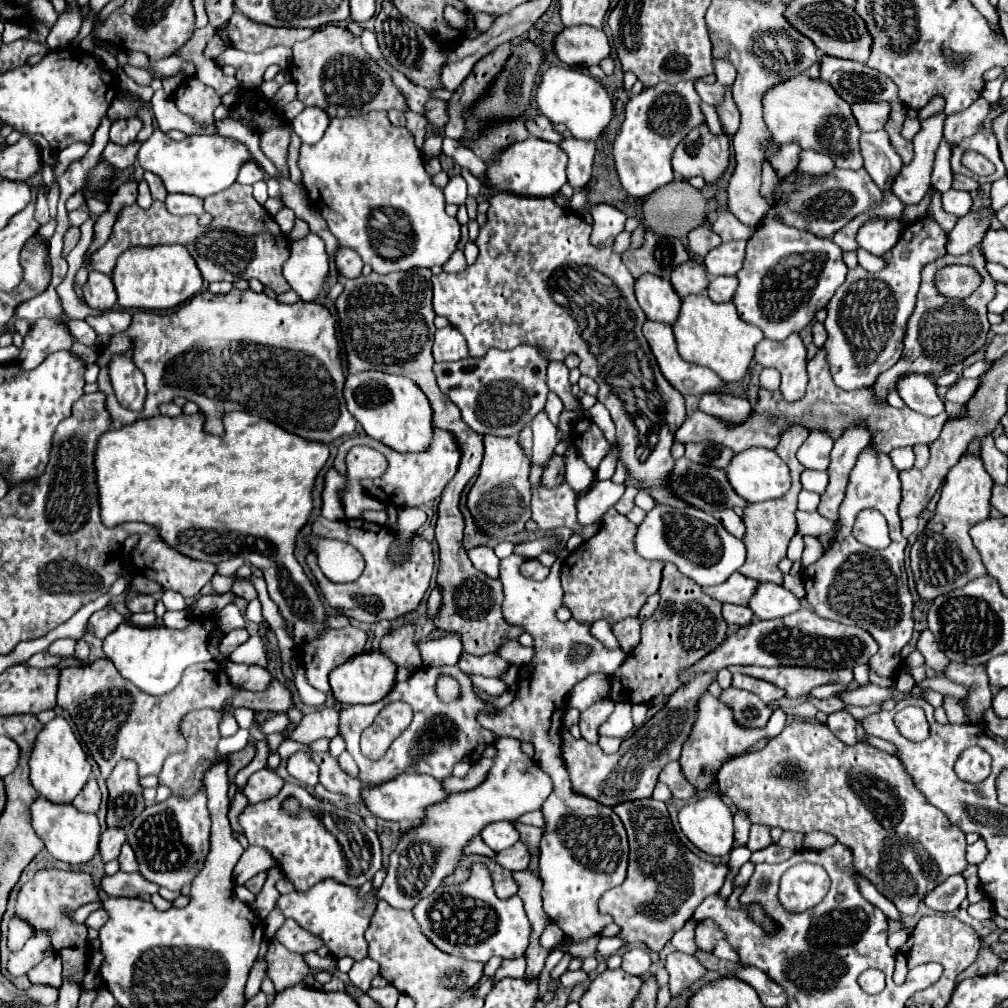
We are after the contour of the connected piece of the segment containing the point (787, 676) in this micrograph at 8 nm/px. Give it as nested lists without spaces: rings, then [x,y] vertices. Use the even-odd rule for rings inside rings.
[[[731,666],[731,672],[741,672],[759,680],[767,680],[777,688],[785,690],[785,698],[801,698],[809,696],[809,692],[817,686],[841,682],[845,686],[851,684],[851,670],[821,670],[821,668],[799,668],[799,666],[783,666],[783,668],[763,668],[763,666]]]

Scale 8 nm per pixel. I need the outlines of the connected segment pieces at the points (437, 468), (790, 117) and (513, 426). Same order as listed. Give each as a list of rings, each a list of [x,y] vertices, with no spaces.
[[[437,426],[435,428],[435,436],[431,440],[431,444],[427,446],[427,450],[423,452],[395,452],[391,448],[387,448],[385,444],[379,444],[377,440],[363,436],[363,438],[349,438],[339,446],[339,452],[335,456],[335,468],[339,474],[345,476],[345,456],[349,452],[349,448],[357,446],[357,444],[365,444],[371,446],[379,452],[383,452],[383,456],[389,462],[389,468],[383,476],[375,478],[375,480],[363,480],[363,486],[367,488],[367,494],[371,494],[373,498],[377,498],[379,502],[383,500],[385,504],[393,504],[393,506],[423,506],[431,500],[437,500],[443,492],[443,488],[447,486],[447,482],[455,476],[457,468],[459,468],[459,460],[461,460],[461,452],[459,452],[459,444],[455,444],[455,436],[451,436],[447,430],[441,430]]]
[[[799,74],[775,88],[769,88],[763,96],[763,120],[777,144],[795,142],[803,150],[823,152],[835,160],[837,168],[857,170],[863,166],[863,158],[859,154],[861,130],[851,114],[851,108],[823,80]]]
[[[523,344],[505,352],[491,348],[483,358],[439,362],[433,366],[433,370],[437,376],[437,386],[451,402],[459,406],[463,422],[471,430],[481,436],[493,434],[503,438],[517,438],[517,434],[545,406],[545,396],[549,392],[545,384],[547,364],[549,360],[541,348]]]

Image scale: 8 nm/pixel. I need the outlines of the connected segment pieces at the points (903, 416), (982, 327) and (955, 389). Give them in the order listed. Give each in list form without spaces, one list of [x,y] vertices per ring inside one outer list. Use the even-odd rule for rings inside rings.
[[[819,348],[819,352],[807,362],[807,373],[809,382],[803,398],[795,402],[787,402],[783,400],[783,394],[779,390],[767,390],[761,386],[751,418],[747,418],[743,424],[723,424],[723,420],[715,420],[715,416],[707,416],[705,412],[695,410],[675,432],[675,440],[681,444],[703,442],[703,440],[719,442],[731,448],[733,452],[741,452],[751,446],[763,446],[775,450],[783,432],[795,424],[803,424],[809,432],[815,430],[827,432],[833,440],[837,440],[837,436],[843,436],[847,428],[855,428],[855,424],[867,424],[867,428],[871,428],[871,440],[875,440],[875,448],[879,448],[879,452],[883,454],[889,454],[893,448],[901,448],[901,446],[931,444],[939,436],[947,420],[945,412],[941,416],[929,418],[909,408],[893,408],[889,404],[885,404],[885,408],[879,408],[879,404],[871,400],[871,388],[863,388],[855,392],[837,388],[835,382],[831,380],[825,348]]]
[[[973,246],[967,254],[963,256],[951,256],[945,254],[939,260],[927,264],[921,272],[921,288],[917,294],[917,308],[911,314],[909,322],[907,322],[907,330],[905,330],[905,348],[903,348],[903,356],[901,360],[889,368],[887,372],[883,372],[877,382],[873,384],[877,398],[881,402],[885,402],[885,396],[891,388],[895,388],[895,380],[899,376],[905,374],[927,374],[927,376],[939,376],[941,372],[945,372],[949,366],[963,362],[967,356],[971,356],[973,352],[981,350],[987,344],[987,334],[989,334],[989,322],[987,322],[987,304],[993,300],[995,296],[995,286],[997,282],[991,278],[991,274],[987,272],[987,260],[983,260],[983,252],[979,252],[979,246]],[[945,264],[971,264],[981,276],[983,276],[983,284],[969,296],[963,300],[957,298],[945,298],[937,292],[933,278],[935,272],[945,266]]]
[[[961,378],[957,380],[945,394],[945,402],[955,402],[955,404],[967,404],[969,398],[973,396],[973,392],[977,390],[979,386],[979,378],[975,380],[967,380],[967,378]]]

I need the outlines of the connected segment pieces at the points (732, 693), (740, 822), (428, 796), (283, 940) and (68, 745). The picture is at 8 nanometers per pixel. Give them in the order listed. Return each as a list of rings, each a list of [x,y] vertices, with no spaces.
[[[733,686],[723,690],[719,700],[723,700],[723,704],[733,708],[735,722],[743,728],[763,728],[763,724],[767,724],[771,716],[771,708],[763,704],[759,696]]]
[[[734,814],[734,827],[734,838],[737,840],[737,844],[745,846],[747,844],[747,834],[749,834],[749,824],[739,814]]]
[[[403,772],[399,776],[395,776],[395,780],[387,780],[383,784],[375,784],[371,788],[363,788],[363,804],[369,808],[369,812],[381,820],[409,820],[409,822],[419,822],[421,816],[425,814],[425,808],[429,804],[435,804],[439,800],[443,800],[447,796],[447,792],[443,790],[441,782],[435,780],[433,776],[425,776],[425,774],[411,774],[411,772]]]
[[[291,918],[283,922],[283,926],[271,936],[271,940],[279,940],[279,944],[283,944],[287,950],[299,952],[299,954],[319,950],[323,946],[323,942],[317,936],[311,936],[311,932],[295,924],[295,920]]]
[[[61,716],[53,718],[49,724],[45,724],[43,730],[39,732],[39,736],[35,738],[29,768],[31,768],[33,788],[51,802],[73,802],[73,798],[81,792],[81,788],[85,786],[85,782],[91,774],[91,764],[87,762],[87,756],[85,756],[81,744],[77,742],[67,720]]]

